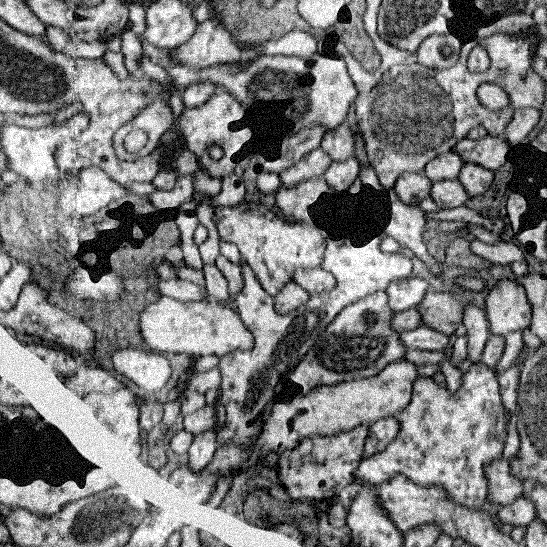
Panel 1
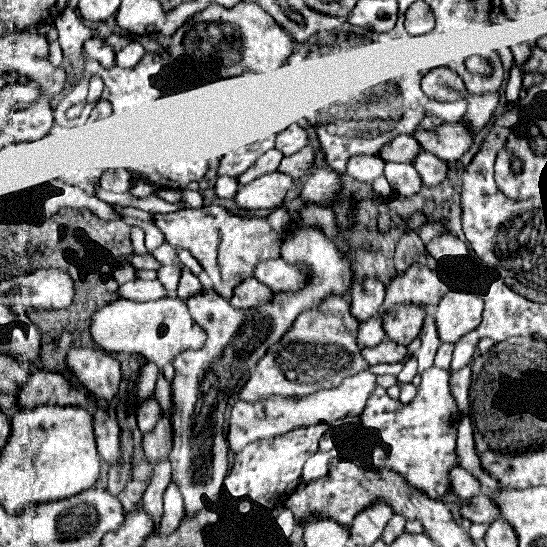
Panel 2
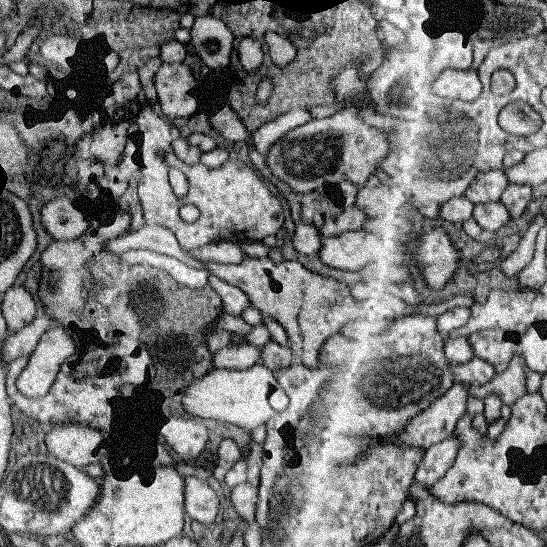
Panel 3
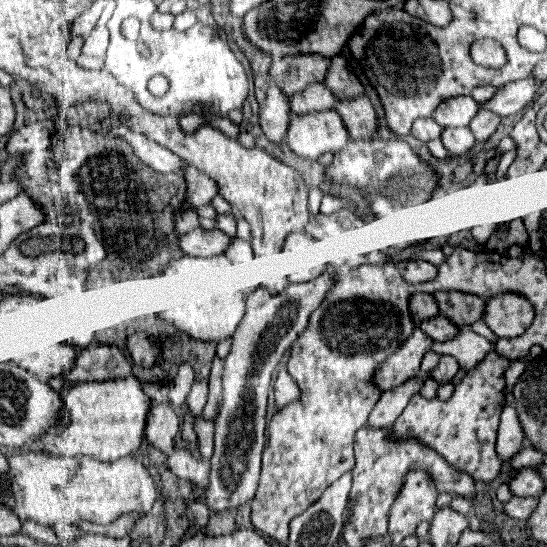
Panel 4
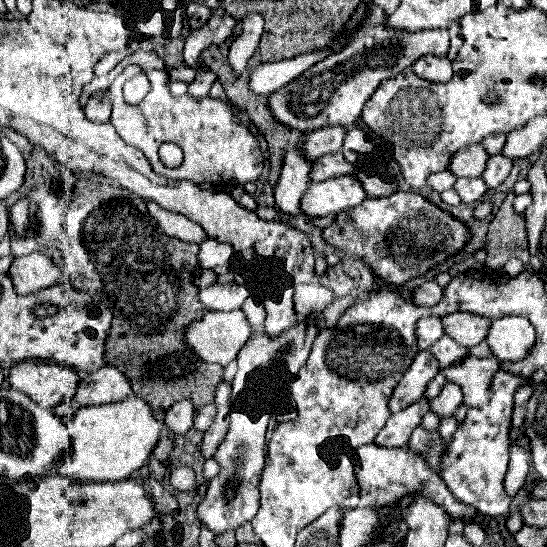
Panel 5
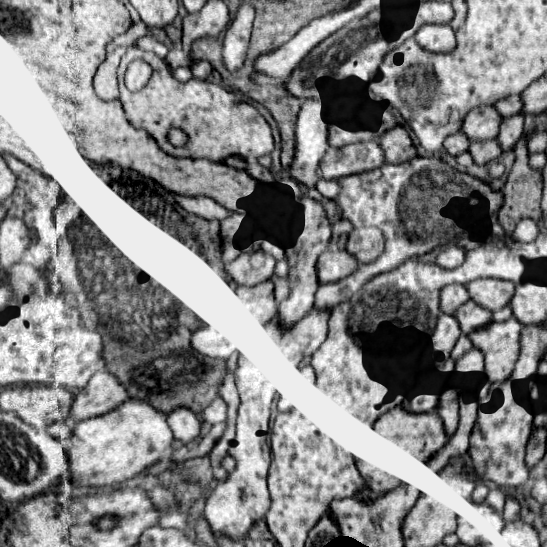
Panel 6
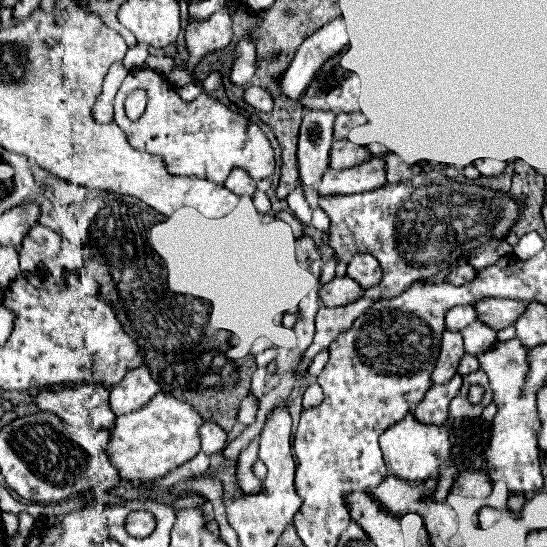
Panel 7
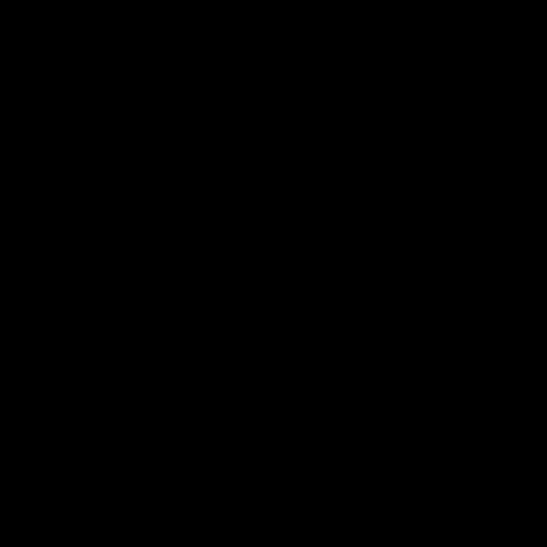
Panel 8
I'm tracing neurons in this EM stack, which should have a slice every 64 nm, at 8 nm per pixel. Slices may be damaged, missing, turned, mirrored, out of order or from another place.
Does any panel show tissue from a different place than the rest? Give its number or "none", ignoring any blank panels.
none

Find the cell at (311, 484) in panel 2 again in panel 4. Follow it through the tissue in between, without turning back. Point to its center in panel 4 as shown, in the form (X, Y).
(380, 469)

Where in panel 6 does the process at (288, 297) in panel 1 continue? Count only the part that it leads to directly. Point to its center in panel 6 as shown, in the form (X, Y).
(331, 267)

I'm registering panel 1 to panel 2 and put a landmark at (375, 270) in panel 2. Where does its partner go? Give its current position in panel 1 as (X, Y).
(424, 271)

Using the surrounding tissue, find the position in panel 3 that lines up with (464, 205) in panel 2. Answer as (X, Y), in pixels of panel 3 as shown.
(542, 228)

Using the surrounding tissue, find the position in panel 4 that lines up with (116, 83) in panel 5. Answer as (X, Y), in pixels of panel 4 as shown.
(111, 23)

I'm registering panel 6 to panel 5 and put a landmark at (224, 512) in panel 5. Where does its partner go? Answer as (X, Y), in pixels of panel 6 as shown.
(235, 506)

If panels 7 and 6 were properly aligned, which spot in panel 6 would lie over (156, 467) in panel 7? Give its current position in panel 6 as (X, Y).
(127, 464)

